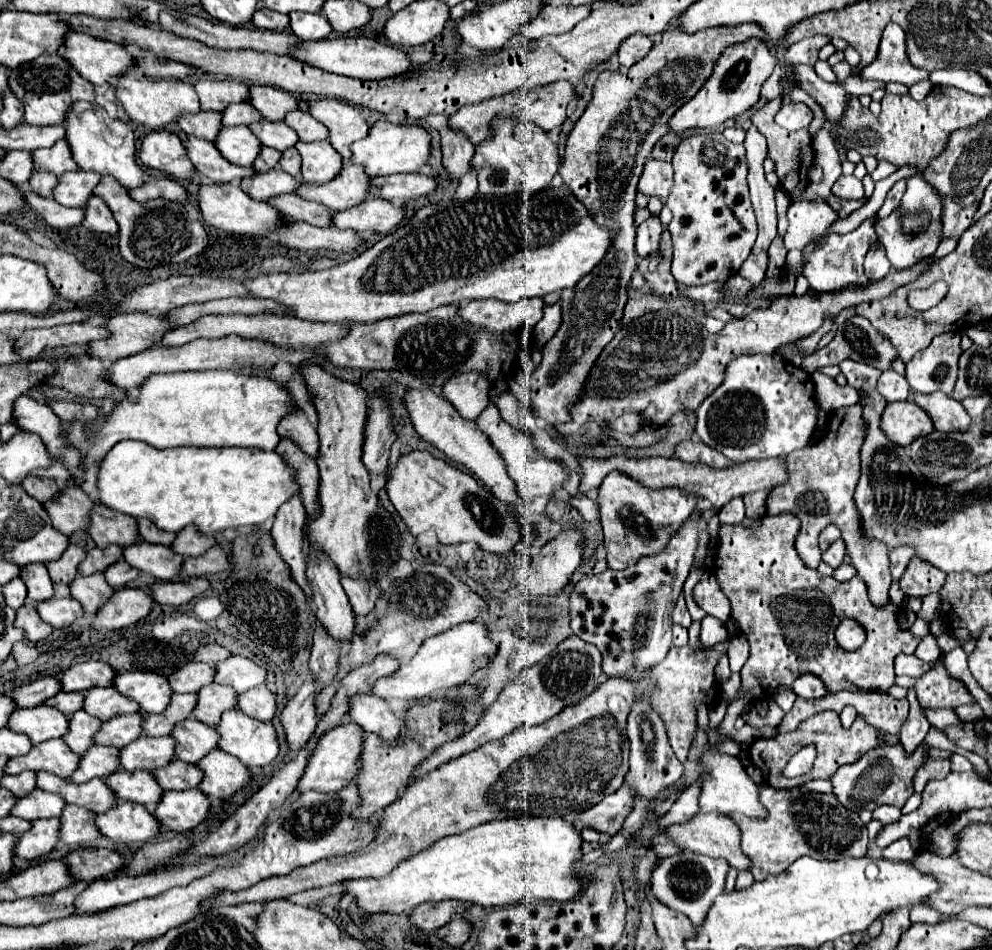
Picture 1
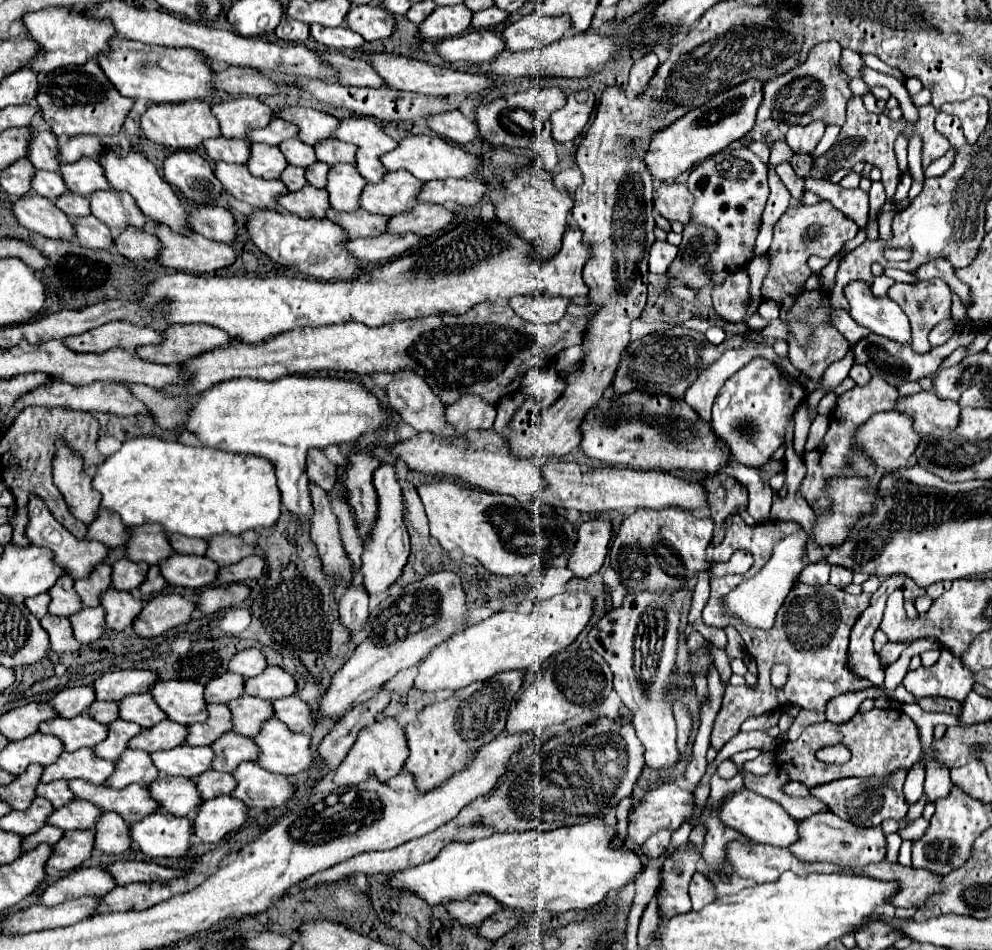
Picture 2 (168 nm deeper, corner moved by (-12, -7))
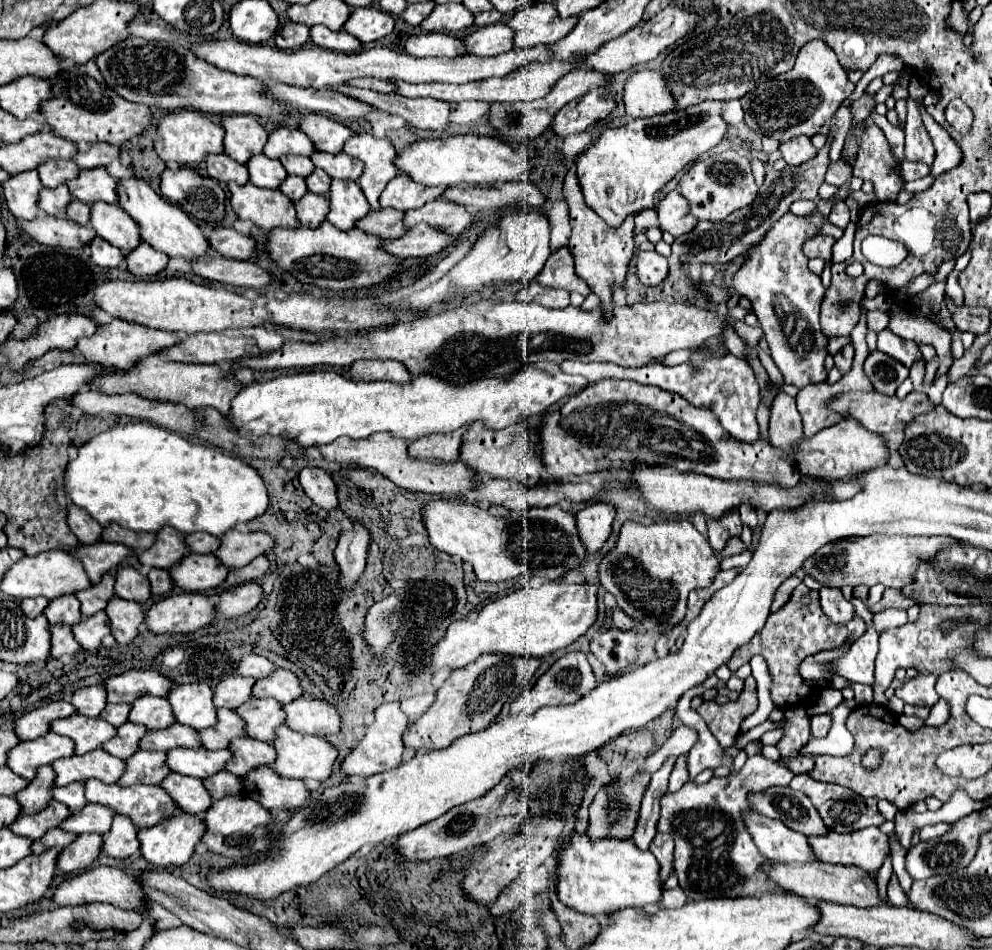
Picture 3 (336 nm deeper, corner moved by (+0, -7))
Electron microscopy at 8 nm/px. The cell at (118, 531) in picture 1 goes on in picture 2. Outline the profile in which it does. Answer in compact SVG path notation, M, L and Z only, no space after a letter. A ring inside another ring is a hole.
M144 524L140 528L130 528L132 540L126 546L128 560L132 562L146 562L146 564L160 564L162 560L170 558L172 546L168 544L168 534L160 524Z

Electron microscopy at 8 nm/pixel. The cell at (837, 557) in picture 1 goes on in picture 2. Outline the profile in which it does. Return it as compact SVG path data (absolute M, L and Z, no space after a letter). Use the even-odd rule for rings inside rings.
M832 566L830 572L830 584L834 584L836 588L846 588L852 582L852 572L840 566Z

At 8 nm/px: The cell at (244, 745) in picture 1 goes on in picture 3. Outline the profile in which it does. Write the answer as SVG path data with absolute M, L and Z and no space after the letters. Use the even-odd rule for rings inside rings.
M278 726L276 728L276 736L270 742L276 750L276 760L270 764L270 768L286 778L312 778L312 780L326 780L332 774L332 764L338 756L336 748L332 744L328 744L324 738L318 736L308 736L308 734L300 734L290 730L288 726Z

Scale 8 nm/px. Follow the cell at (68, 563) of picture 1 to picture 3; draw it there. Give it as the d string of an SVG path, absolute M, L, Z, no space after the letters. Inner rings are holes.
M108 572L102 576L102 580L98 584L92 584L90 588L76 592L76 598L82 604L84 616L92 616L94 612L104 610L112 596L114 596L114 576Z

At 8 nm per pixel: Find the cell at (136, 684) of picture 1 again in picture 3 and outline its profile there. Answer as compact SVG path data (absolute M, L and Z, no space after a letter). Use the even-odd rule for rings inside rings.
M174 684L166 700L170 702L172 714L180 724L200 730L216 722L212 688L206 684Z

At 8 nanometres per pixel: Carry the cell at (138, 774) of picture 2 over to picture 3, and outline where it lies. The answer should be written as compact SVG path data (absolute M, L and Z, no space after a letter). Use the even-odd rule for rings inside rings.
M138 750L136 754L132 754L126 760L126 770L118 778L116 784L120 784L120 786L132 786L136 782L140 782L140 784L160 784L160 780L168 774L164 760L166 760L166 752Z

